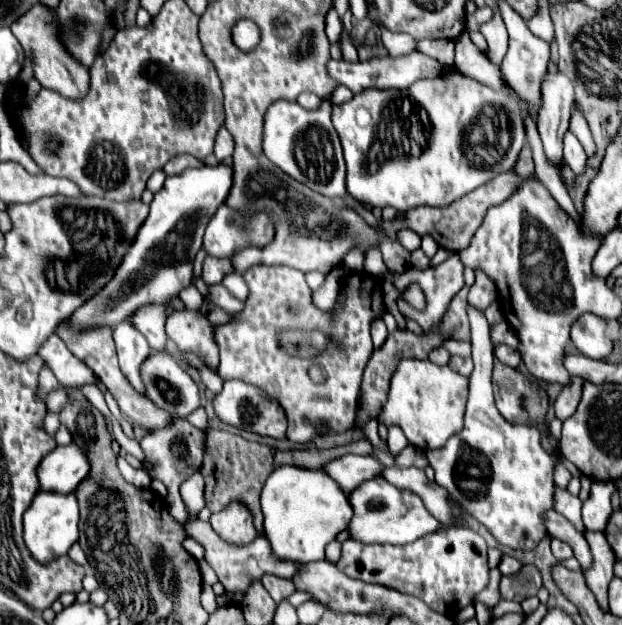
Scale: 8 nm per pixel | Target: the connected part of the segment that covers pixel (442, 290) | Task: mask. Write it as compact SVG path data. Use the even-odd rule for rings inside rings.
M452 255L450 259L446 259L446 261L440 263L438 267L426 267L426 271L416 269L416 267L408 267L404 273L396 273L396 271L394 271L394 273L392 273L392 283L394 283L394 287L396 287L398 291L404 291L410 283L418 283L418 285L422 287L424 295L426 295L426 309L424 309L424 311L412 309L402 297L398 297L398 299L396 299L396 305L398 305L400 313L402 313L404 317L408 317L408 319L414 319L424 331L430 331L430 329L438 327L440 321L442 321L442 317L444 317L446 311L448 311L448 305L450 305L452 297L464 287L464 275L462 275L462 271L464 271L464 265L460 263L458 255Z

